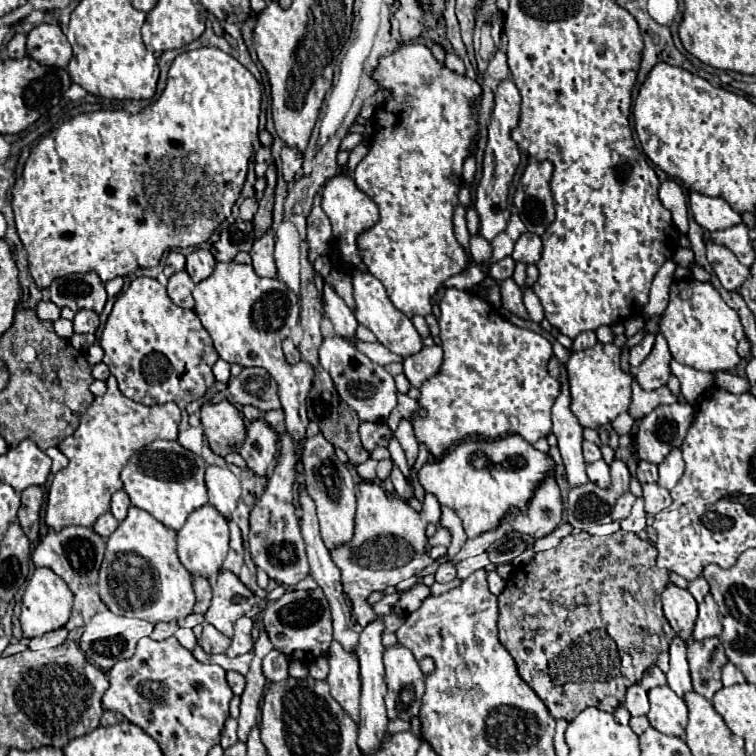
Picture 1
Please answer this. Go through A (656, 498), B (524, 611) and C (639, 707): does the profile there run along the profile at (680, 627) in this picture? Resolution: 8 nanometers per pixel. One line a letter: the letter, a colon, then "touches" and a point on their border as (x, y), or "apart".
A: apart
B: touches (663, 611)
C: apart

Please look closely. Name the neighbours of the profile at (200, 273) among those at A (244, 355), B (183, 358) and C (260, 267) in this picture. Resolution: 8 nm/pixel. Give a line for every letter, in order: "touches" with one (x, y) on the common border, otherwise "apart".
A: touches (209, 275)
B: apart
C: apart

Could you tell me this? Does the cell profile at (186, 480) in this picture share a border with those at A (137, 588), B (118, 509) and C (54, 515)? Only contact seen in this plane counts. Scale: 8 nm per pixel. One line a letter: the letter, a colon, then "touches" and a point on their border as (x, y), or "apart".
A: touches (154, 517)
B: touches (128, 495)
C: touches (137, 451)

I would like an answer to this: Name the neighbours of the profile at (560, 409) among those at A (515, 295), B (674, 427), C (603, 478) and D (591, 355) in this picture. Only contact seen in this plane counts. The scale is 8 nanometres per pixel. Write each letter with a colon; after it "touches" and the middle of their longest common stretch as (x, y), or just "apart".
A: apart
B: apart
C: touches (586, 473)
D: touches (569, 399)

